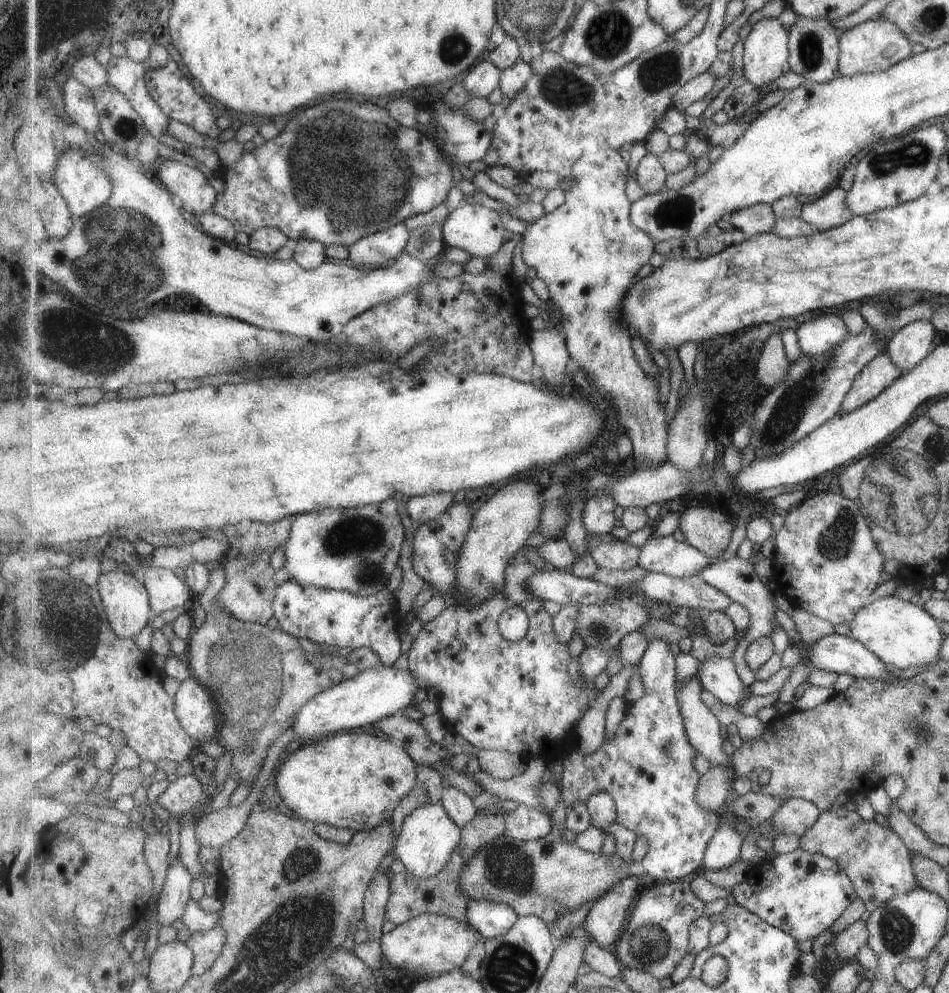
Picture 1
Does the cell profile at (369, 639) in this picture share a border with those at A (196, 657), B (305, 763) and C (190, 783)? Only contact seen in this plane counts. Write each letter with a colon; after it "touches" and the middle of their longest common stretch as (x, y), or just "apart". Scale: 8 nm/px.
A: touches (290, 634)
B: apart
C: apart

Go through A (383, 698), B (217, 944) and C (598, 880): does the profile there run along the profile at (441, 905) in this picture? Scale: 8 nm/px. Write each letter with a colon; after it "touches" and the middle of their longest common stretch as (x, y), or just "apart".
A: apart
B: apart
C: touches (460, 884)

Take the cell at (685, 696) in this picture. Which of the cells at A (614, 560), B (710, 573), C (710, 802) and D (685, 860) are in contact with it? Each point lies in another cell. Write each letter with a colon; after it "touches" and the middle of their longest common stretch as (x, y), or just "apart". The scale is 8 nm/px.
A: apart
B: apart
C: touches (724, 766)
D: touches (683, 720)

